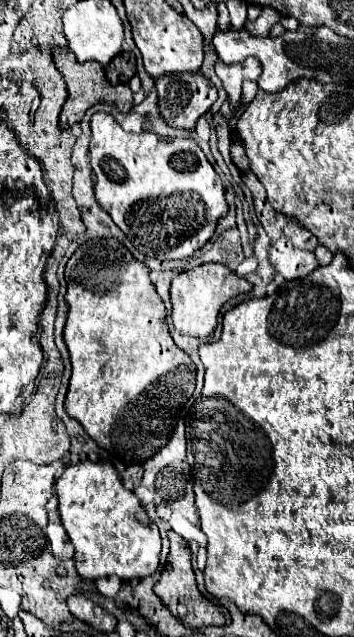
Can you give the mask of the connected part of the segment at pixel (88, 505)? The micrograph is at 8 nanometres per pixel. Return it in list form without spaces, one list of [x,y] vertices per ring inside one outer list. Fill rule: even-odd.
[[[107,460],[65,466],[55,482],[61,522],[75,546],[75,566],[81,578],[97,580],[117,574],[123,582],[147,578],[159,566],[161,534],[141,506],[139,498],[125,490],[115,466]]]

